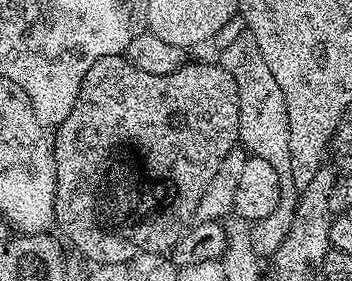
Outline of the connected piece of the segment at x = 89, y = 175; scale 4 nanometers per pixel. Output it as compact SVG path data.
M123 55L107 56L98 62L94 62L94 66L90 66L90 70L86 70L86 78L82 78L82 86L78 90L78 98L74 98L74 110L70 110L70 114L66 114L66 122L62 122L62 126L58 130L58 134L54 138L54 166L56 167L56 197L54 198L54 224L58 229L59 235L63 237L69 245L73 244L82 255L88 260L93 260L93 265L113 264L114 262L130 262L130 258L138 258L138 254L168 254L175 248L181 236L188 231L193 223L196 215L196 207L198 206L198 198L202 198L202 190L206 190L206 186L210 186L210 178L214 178L218 166L222 163L222 158L226 158L226 154L230 154L230 150L237 147L240 139L240 122L238 120L238 109L236 109L236 83L234 78L230 78L230 74L226 74L226 70L221 68L219 63L204 64L200 68L200 84L184 84L188 80L187 71L172 72L169 76L159 76L158 74L146 74L146 70L138 70Z

